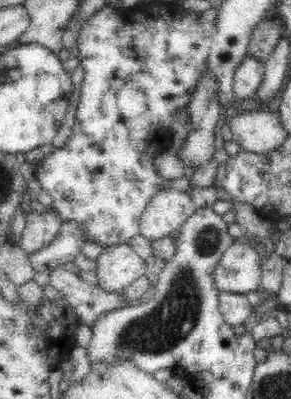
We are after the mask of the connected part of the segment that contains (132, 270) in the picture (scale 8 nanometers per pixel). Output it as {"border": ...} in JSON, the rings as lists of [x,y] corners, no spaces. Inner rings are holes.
{"border":[[[126,243],[108,245],[95,258],[98,288],[104,292],[120,292],[143,278],[146,264]]]}

